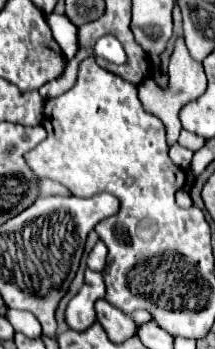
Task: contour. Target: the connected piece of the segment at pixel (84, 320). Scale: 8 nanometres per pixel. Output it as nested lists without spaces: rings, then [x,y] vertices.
[[[85,270],[85,284],[83,288],[69,300],[65,308],[65,322],[75,332],[85,332],[91,328],[95,318],[95,302],[105,296],[105,282],[101,272]]]

